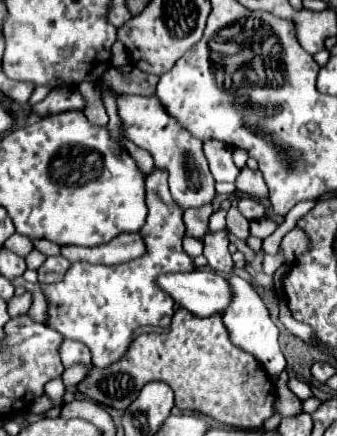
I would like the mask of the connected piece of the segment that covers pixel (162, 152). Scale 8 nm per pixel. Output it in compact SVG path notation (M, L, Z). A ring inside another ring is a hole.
M122 94L118 96L118 116L124 122L126 136L140 148L148 150L156 162L158 168L164 168L170 172L168 184L172 198L182 210L188 208L200 208L206 204L212 204L216 192L214 192L214 178L208 170L206 156L202 152L202 142L188 134L174 118L170 118L154 96L132 96Z

